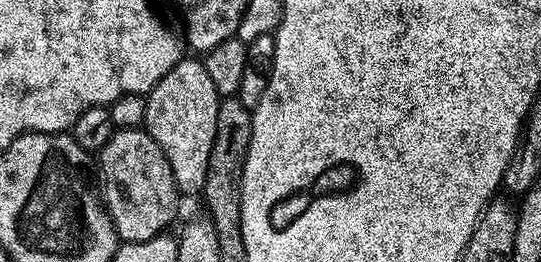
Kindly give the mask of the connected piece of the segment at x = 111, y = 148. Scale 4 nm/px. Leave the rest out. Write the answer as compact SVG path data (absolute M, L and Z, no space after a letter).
M144 128L119 129L99 151L100 157L101 177L105 180L103 205L118 238L122 242L146 241L166 232L178 216L179 194L171 175L171 163L167 163L159 143Z

